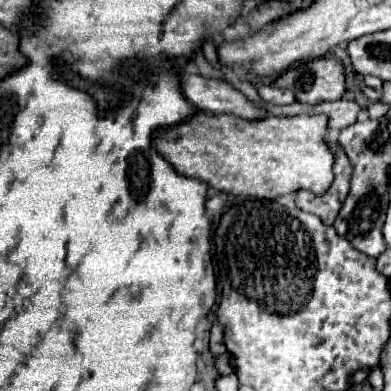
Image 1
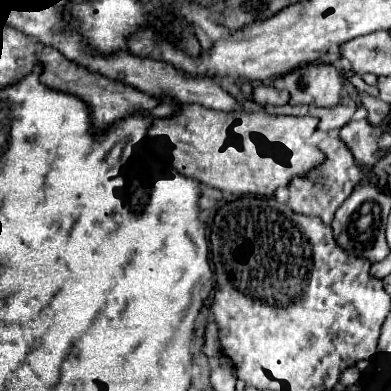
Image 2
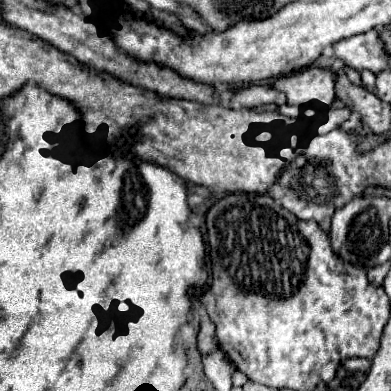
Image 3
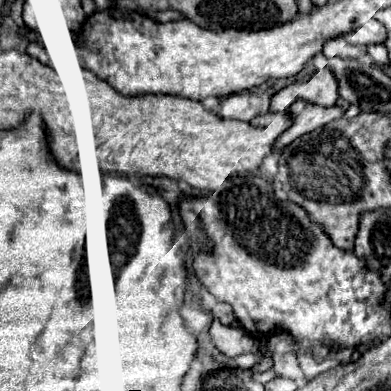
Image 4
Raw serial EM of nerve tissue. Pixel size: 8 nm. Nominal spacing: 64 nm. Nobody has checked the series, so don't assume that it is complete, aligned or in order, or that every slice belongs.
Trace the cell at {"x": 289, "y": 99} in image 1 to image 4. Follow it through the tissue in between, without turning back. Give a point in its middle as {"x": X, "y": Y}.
{"x": 245, "y": 107}

